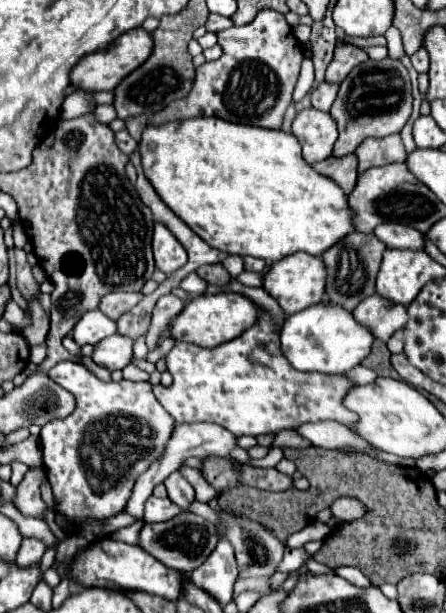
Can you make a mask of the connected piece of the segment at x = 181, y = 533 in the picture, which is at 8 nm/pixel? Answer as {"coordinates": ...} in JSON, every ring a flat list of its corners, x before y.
{"coordinates":[[182,512,174,520,144,524,138,536,138,546,142,546,148,554,152,554,164,566,178,570,182,574,190,574,198,564,202,564,214,550,216,542,218,542,218,530,212,524,208,524,204,518,192,512]]}

